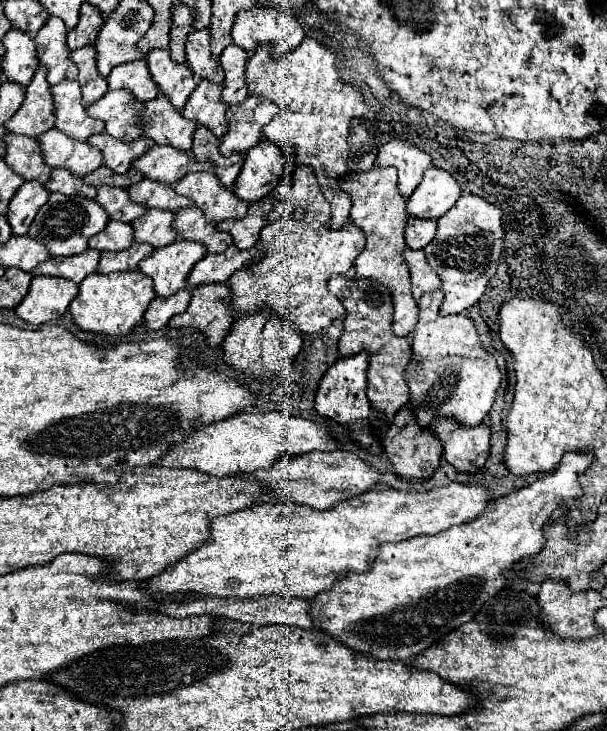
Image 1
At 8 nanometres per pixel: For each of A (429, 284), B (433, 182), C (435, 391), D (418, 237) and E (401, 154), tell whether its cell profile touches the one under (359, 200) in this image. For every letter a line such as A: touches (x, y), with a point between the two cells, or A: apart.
A: touches (409, 274)
B: touches (406, 208)
C: touches (416, 320)
D: touches (404, 230)
E: touches (397, 178)

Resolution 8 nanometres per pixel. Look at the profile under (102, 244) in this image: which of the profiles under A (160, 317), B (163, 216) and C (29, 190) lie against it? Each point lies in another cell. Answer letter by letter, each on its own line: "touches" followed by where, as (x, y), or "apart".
A: apart
B: touches (132, 232)
C: apart

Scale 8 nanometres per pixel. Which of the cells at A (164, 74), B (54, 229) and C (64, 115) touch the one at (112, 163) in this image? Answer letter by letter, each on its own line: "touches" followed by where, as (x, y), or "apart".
A: apart
B: apart
C: touches (94, 134)

